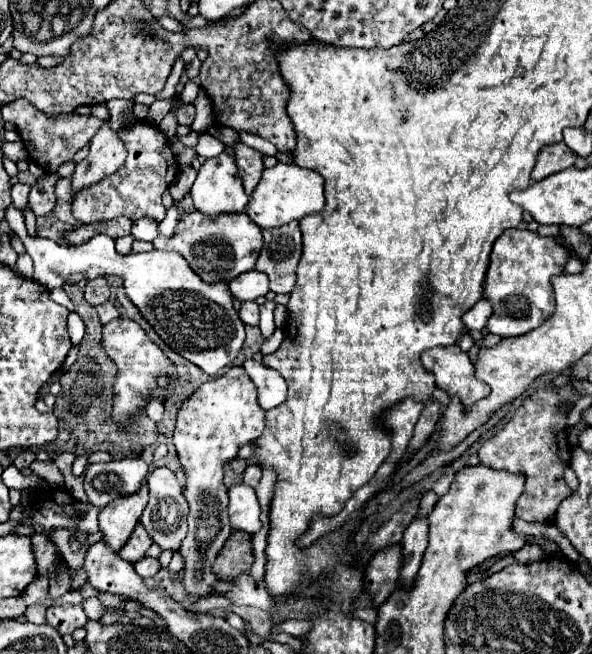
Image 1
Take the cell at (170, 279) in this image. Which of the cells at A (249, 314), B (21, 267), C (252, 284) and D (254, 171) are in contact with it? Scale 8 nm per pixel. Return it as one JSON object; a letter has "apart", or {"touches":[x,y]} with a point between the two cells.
{"A":{"touches":[240,316]},"B":{"touches":[33,263]},"C":{"touches":[230,292]},"D":"apart"}

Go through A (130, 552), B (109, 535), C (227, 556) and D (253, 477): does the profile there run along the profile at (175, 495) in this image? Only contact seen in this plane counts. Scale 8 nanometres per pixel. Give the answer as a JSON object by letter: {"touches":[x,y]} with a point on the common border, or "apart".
{"A":{"touches":[147,531]},"B":{"touches":[147,501]},"C":"apart","D":"apart"}

